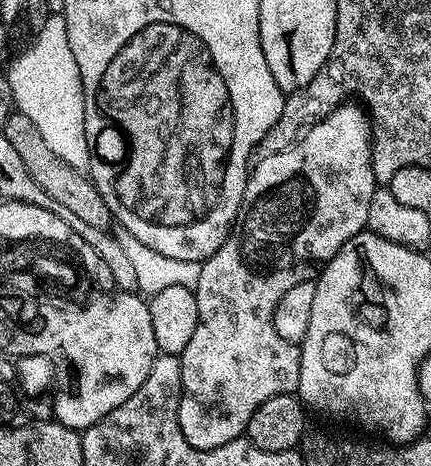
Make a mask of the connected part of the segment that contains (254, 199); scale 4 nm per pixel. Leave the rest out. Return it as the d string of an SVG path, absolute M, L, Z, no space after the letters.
M343 104L336 107L331 114L326 116L323 122L317 122L304 137L298 139L294 145L289 146L284 152L276 152L276 156L260 158L253 163L246 180L242 208L234 229L231 230L226 243L202 263L200 280L194 290L196 308L198 309L196 333L193 334L192 340L188 340L188 348L184 348L184 352L180 356L182 395L178 405L178 423L184 432L184 440L188 440L188 444L192 444L192 448L211 450L243 437L246 433L248 420L252 420L252 412L256 412L256 408L260 408L260 404L264 404L264 400L272 400L272 396L294 394L297 391L302 352L295 343L284 340L284 336L280 336L280 332L276 332L274 309L280 300L280 296L284 296L284 292L288 292L288 288L296 288L296 284L317 279L322 267L332 260L332 256L336 256L336 252L340 252L340 248L344 248L346 241L366 230L368 204L372 204L372 192L376 188L374 165L370 155L372 123L367 111L361 105L358 105L359 107L349 105Z

